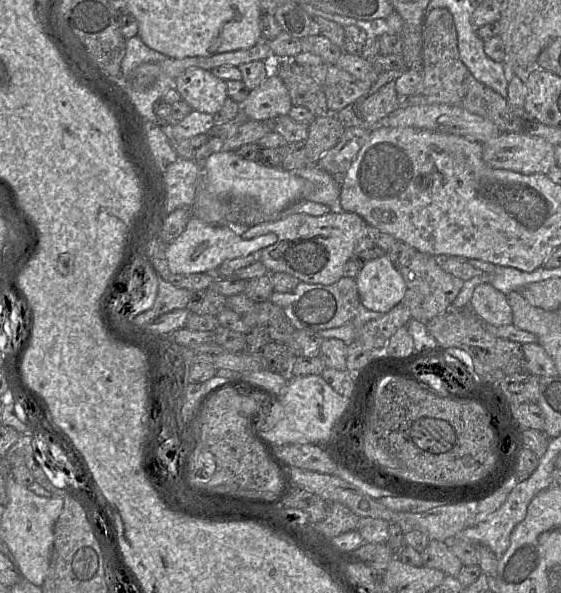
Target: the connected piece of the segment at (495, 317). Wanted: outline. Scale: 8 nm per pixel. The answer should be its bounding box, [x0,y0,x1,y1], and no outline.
[469,283,512,326]

